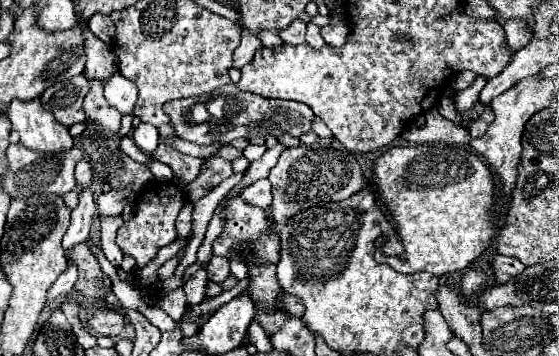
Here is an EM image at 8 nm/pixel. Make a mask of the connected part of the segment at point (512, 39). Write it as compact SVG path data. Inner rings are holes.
M498 16L496 21L504 27L504 31L506 31L506 47L512 53L526 47L530 43L530 39L534 37L534 33L526 29L528 25L524 25L522 19L502 19L502 17Z

